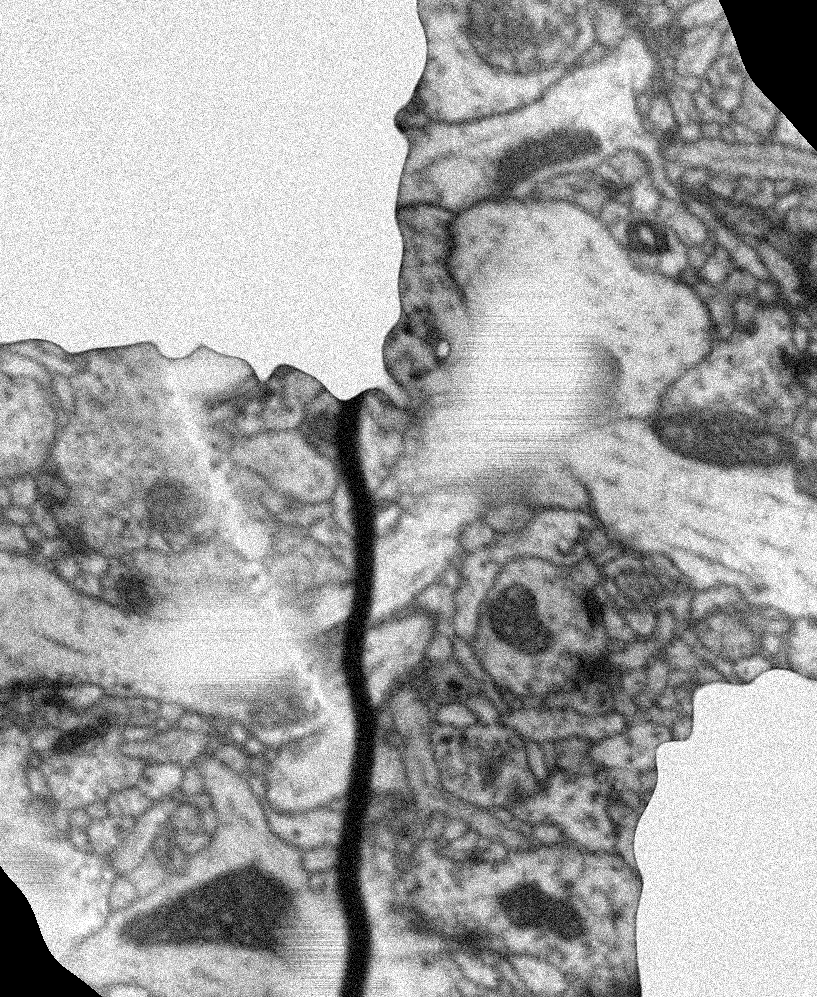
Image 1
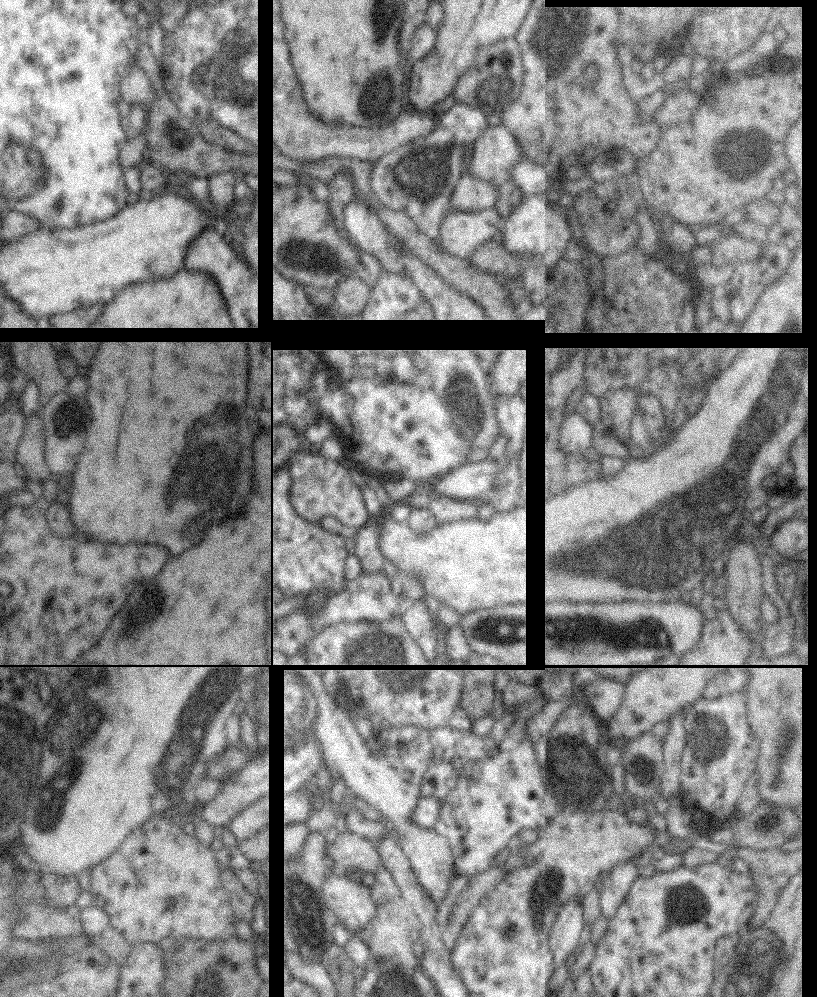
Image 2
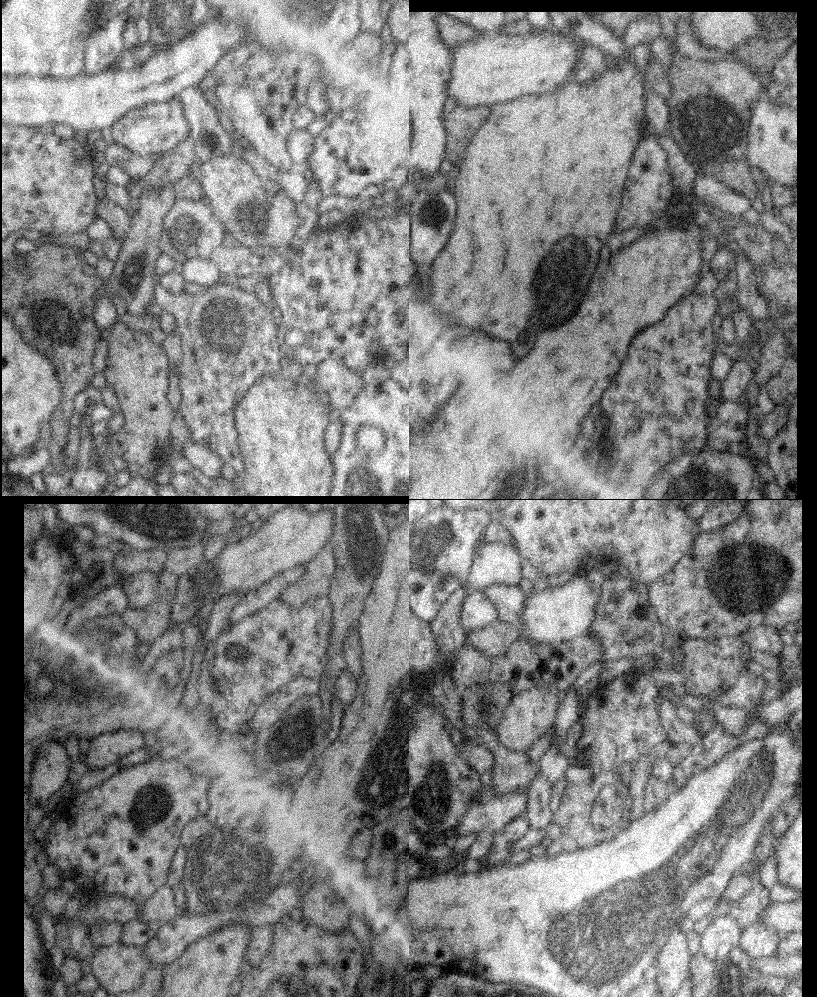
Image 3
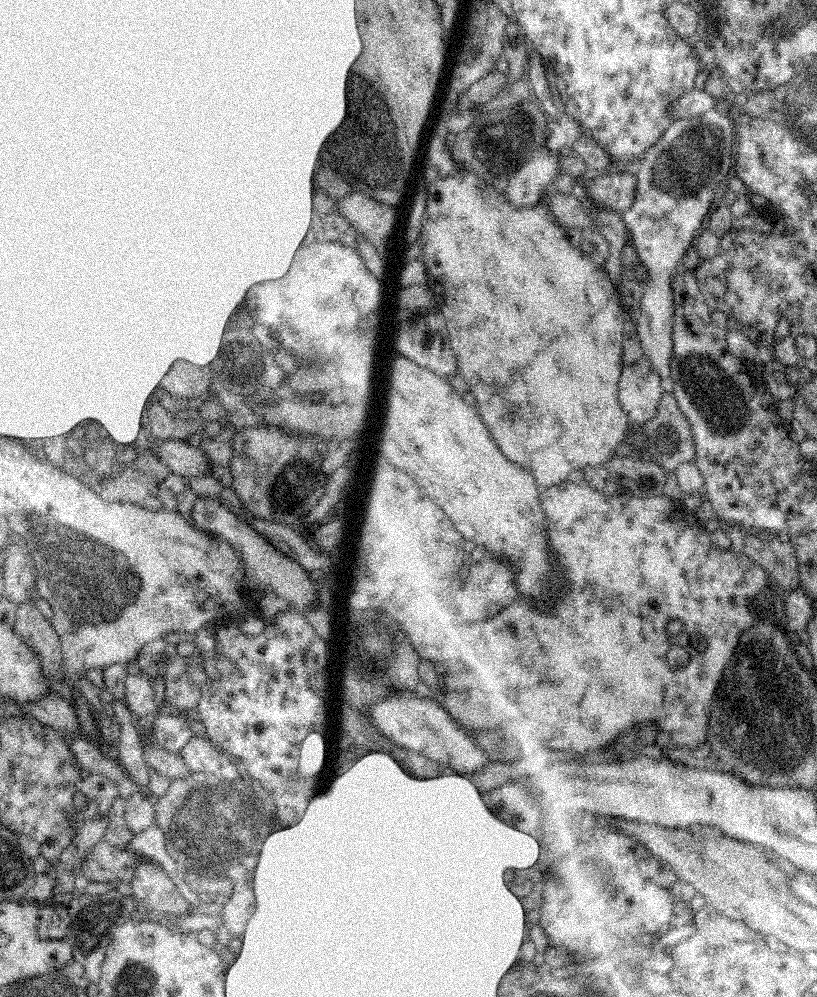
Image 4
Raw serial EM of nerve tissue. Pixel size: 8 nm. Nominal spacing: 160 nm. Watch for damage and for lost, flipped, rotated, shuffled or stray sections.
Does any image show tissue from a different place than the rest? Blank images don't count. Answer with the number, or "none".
none

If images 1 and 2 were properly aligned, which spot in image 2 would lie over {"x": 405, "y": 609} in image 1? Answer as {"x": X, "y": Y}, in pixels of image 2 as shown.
{"x": 448, "y": 602}

